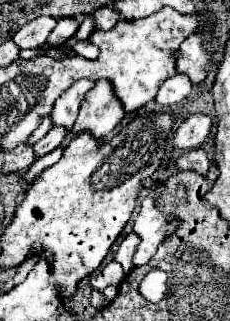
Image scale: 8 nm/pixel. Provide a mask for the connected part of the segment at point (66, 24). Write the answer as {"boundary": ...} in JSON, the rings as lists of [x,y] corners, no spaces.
{"boundary":[[[73,17],[61,19],[61,21],[57,23],[57,27],[55,27],[55,31],[49,35],[47,43],[49,43],[51,47],[61,45],[63,41],[67,41],[67,39],[77,31],[77,27],[79,27],[79,21],[77,21],[77,19],[73,19]]]}

